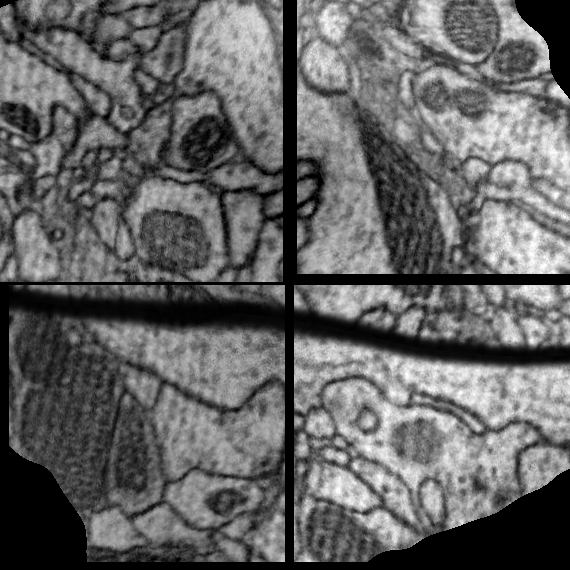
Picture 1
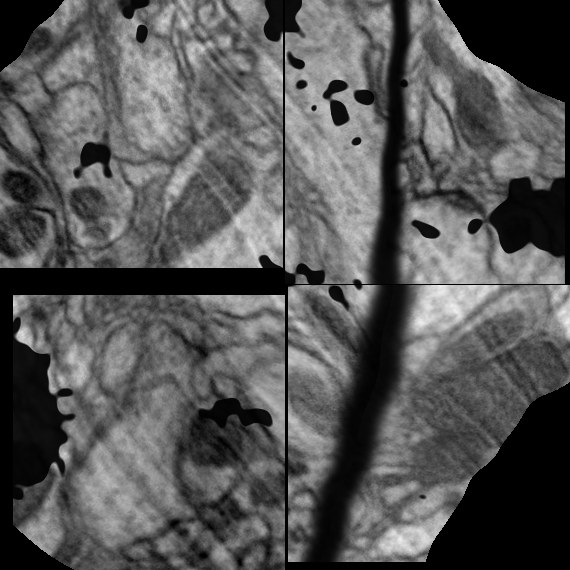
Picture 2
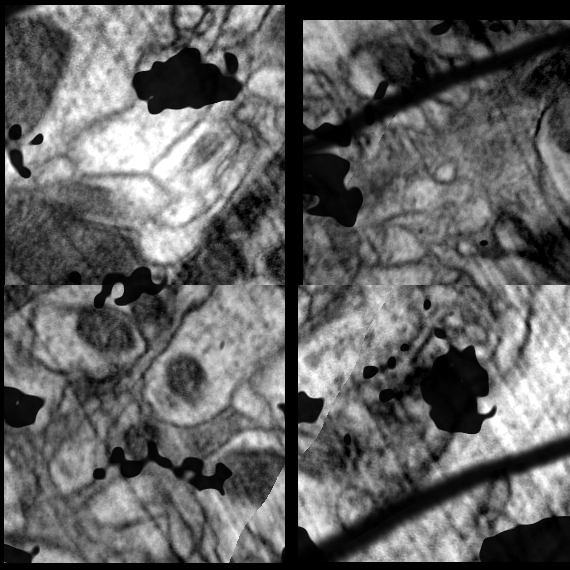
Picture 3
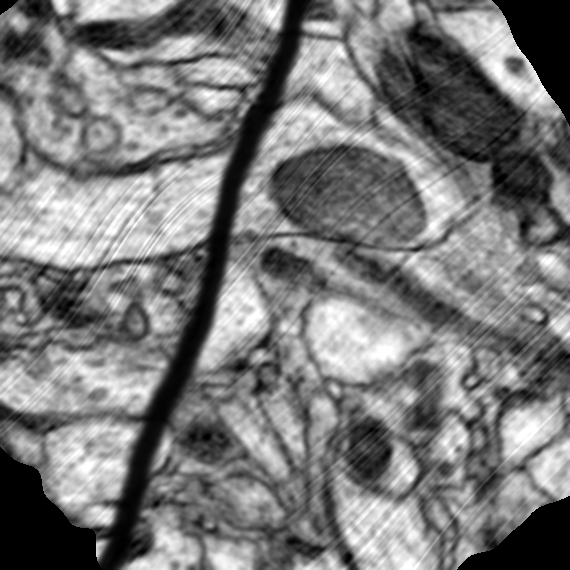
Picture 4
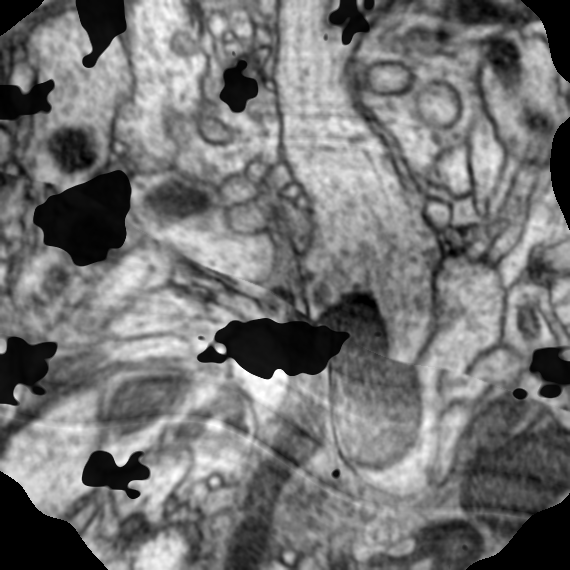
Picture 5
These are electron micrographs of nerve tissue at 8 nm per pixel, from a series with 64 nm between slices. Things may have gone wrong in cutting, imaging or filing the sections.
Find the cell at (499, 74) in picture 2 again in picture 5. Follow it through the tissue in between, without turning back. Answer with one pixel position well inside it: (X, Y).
(524, 97)

